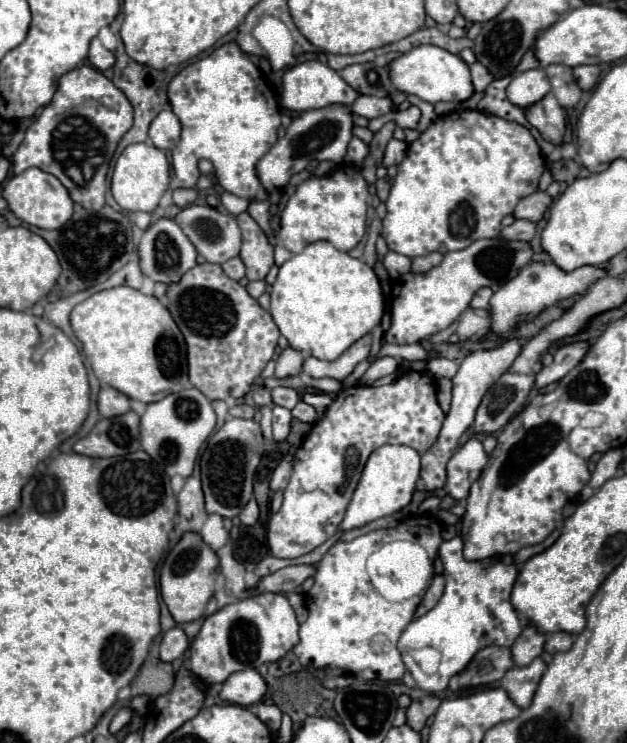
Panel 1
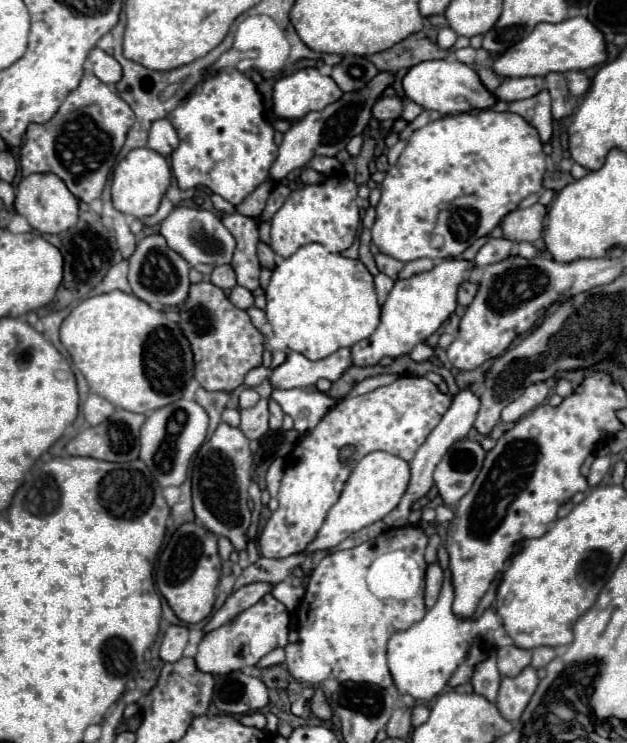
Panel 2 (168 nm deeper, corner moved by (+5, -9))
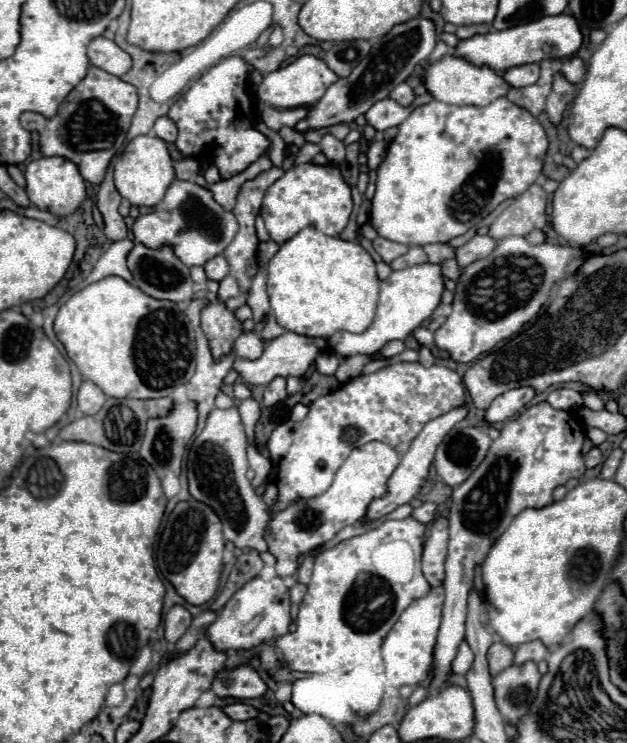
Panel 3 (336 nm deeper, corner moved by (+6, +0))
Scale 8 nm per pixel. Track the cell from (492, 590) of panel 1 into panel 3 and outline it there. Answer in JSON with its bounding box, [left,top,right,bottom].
[382,587,444,687]

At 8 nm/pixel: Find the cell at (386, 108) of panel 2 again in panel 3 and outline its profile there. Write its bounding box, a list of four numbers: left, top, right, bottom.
[390,83,416,107]

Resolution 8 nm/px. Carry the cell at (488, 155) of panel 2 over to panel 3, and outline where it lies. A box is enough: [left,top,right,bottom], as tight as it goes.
[370,97,548,243]

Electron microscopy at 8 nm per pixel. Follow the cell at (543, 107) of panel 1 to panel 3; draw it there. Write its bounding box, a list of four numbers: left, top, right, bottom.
[508,59,552,115]

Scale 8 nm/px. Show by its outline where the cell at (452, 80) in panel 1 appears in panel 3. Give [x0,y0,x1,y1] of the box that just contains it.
[426,55,510,107]

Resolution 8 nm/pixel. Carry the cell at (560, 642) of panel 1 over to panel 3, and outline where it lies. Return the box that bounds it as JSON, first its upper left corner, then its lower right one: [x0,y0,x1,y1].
[514,641,546,665]

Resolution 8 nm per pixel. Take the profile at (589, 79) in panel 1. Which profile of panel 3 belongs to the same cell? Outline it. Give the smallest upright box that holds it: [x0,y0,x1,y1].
[560,57,586,83]

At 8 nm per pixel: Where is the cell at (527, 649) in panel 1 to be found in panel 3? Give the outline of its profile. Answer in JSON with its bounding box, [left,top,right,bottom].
[486,641,514,677]

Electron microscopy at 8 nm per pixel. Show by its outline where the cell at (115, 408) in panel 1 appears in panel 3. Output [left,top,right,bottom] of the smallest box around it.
[76,381,106,415]

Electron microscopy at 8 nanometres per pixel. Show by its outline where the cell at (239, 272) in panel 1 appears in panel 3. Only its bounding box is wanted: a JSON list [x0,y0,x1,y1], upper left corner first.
[204,255,228,281]

